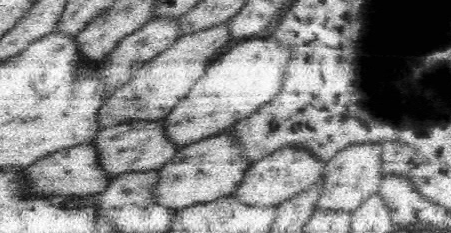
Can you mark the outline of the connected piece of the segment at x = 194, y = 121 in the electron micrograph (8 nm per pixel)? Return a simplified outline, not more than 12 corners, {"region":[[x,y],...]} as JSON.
{"region":[[247,40],[208,64],[165,118],[179,148],[283,88],[293,52]]}

